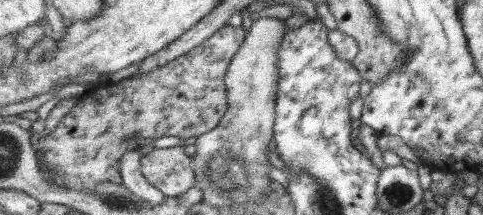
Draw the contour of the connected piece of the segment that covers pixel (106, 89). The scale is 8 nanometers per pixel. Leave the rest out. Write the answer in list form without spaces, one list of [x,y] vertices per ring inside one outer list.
[[[232,25],[219,30],[210,40],[207,40],[178,60],[162,66],[160,69],[143,74],[134,75],[120,82],[108,82],[104,87],[94,87],[81,96],[81,101],[71,110],[62,124],[48,135],[43,135],[39,150],[43,152],[43,160],[57,174],[58,184],[80,190],[80,192],[94,192],[98,185],[104,183],[118,183],[124,185],[121,171],[121,158],[124,157],[126,144],[130,140],[140,137],[143,139],[164,138],[164,136],[178,136],[181,139],[201,137],[214,130],[226,116],[229,109],[229,86],[227,74],[238,46],[244,42],[244,29]]]

